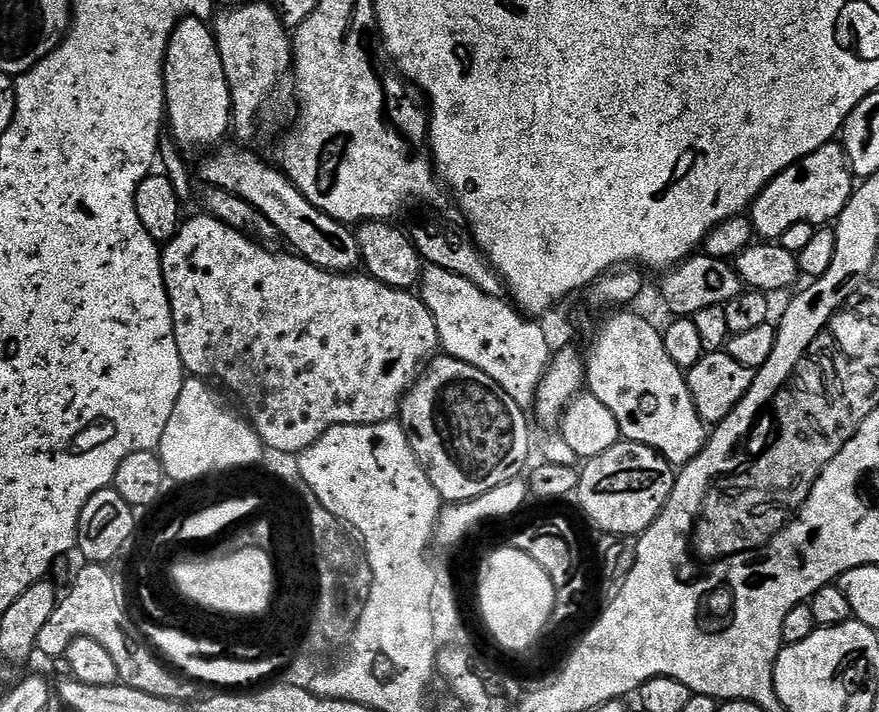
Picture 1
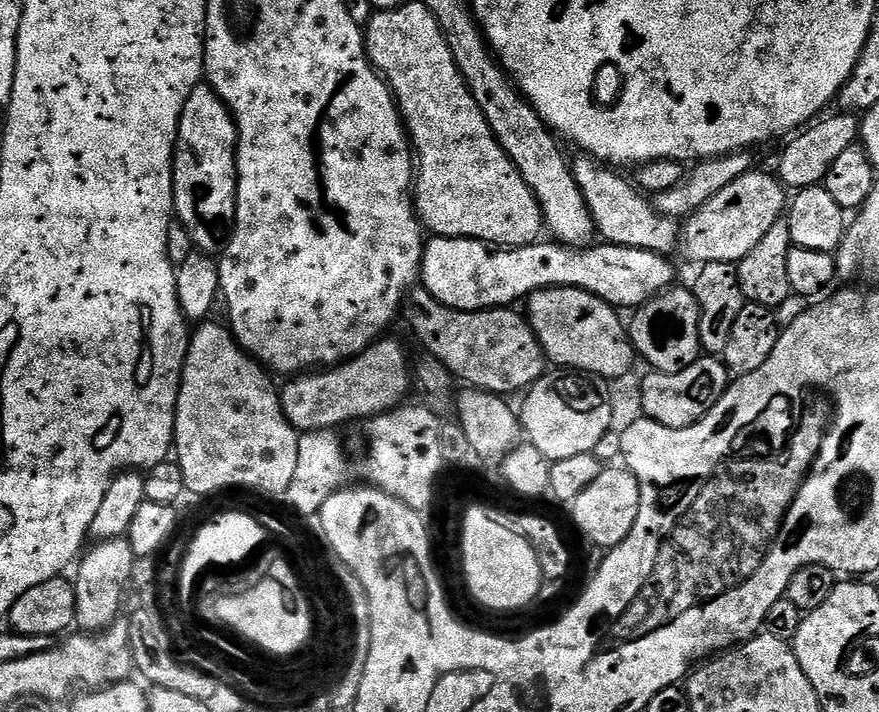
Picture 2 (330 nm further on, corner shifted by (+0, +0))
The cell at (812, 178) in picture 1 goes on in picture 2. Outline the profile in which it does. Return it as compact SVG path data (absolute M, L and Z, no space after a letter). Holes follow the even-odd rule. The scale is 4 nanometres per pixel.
M759 170L747 172L742 178L738 178L738 182L730 182L730 186L726 186L726 190L714 194L714 198L710 198L693 216L687 217L683 221L682 253L684 252L685 258L693 260L696 266L714 262L736 264L742 258L746 258L746 254L750 254L750 250L754 250L754 246L758 246L758 242L762 242L766 230L770 230L770 226L781 223L786 212L786 196L784 200L784 195L786 195L786 189L775 175L767 176L766 173L759 172Z

